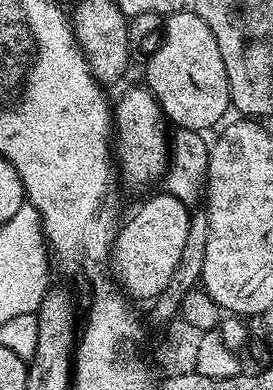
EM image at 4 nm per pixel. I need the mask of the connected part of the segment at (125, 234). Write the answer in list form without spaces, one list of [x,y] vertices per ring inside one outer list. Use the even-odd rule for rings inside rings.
[[[167,192],[148,198],[116,232],[110,247],[110,267],[120,284],[119,289],[129,299],[155,300],[170,284],[174,268],[182,260],[182,248],[186,245],[186,232],[190,232],[190,208],[182,200]]]

